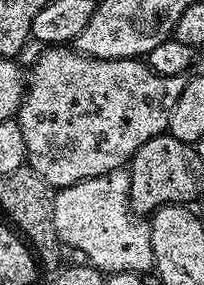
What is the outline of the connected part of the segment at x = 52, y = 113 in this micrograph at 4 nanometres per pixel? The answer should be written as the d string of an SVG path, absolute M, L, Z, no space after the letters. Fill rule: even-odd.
M66 45L47 46L35 57L30 71L28 67L26 96L22 98L22 104L18 106L16 116L20 125L20 133L24 133L26 163L36 173L40 173L40 177L44 177L44 181L48 181L48 185L55 189L74 186L85 179L107 175L110 170L125 168L129 164L130 158L140 149L140 145L144 145L144 141L152 141L152 137L163 134L169 128L170 114L176 105L176 101L180 101L180 93L184 93L186 81L187 76L185 74L157 75L151 69L149 62L142 59L97 59L96 57L81 55L77 49L71 49Z

